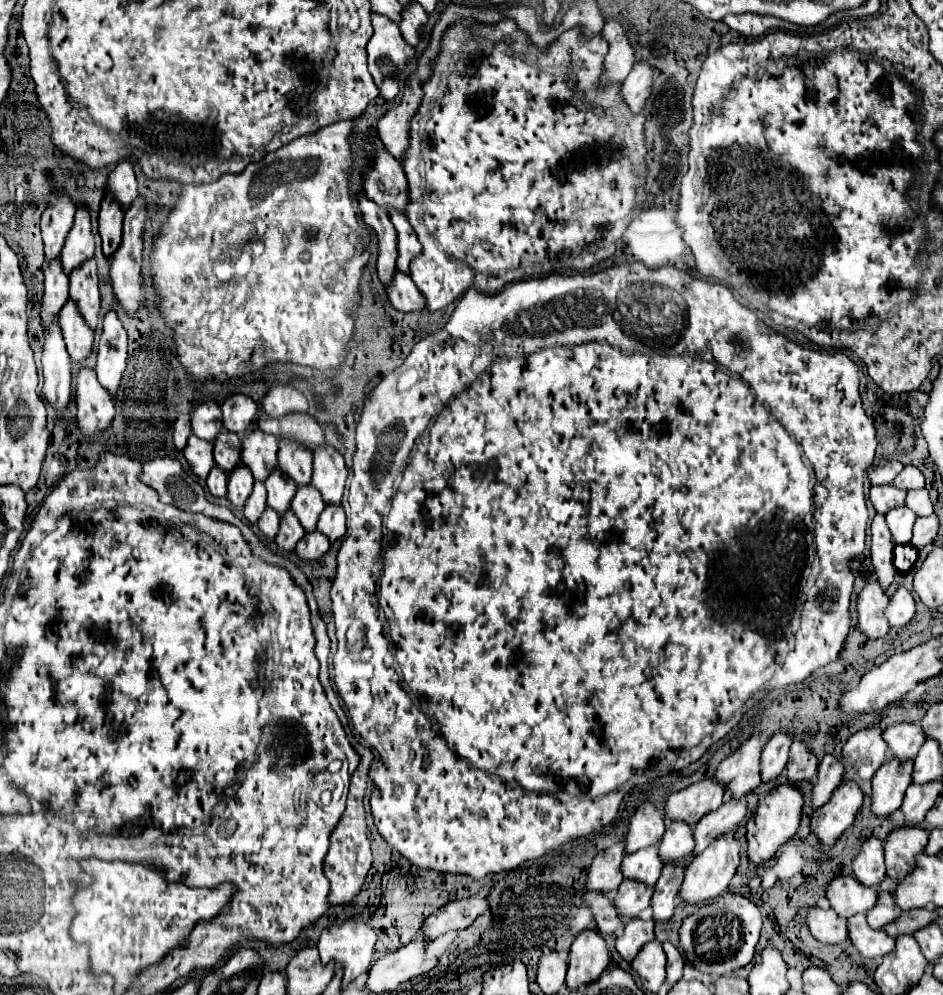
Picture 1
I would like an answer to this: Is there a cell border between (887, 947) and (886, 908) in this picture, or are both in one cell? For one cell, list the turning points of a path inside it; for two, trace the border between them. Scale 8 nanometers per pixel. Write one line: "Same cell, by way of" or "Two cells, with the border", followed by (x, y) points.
Two cells, with the border (865, 913), (868, 924), (874, 930), (880, 931), (884, 929)

